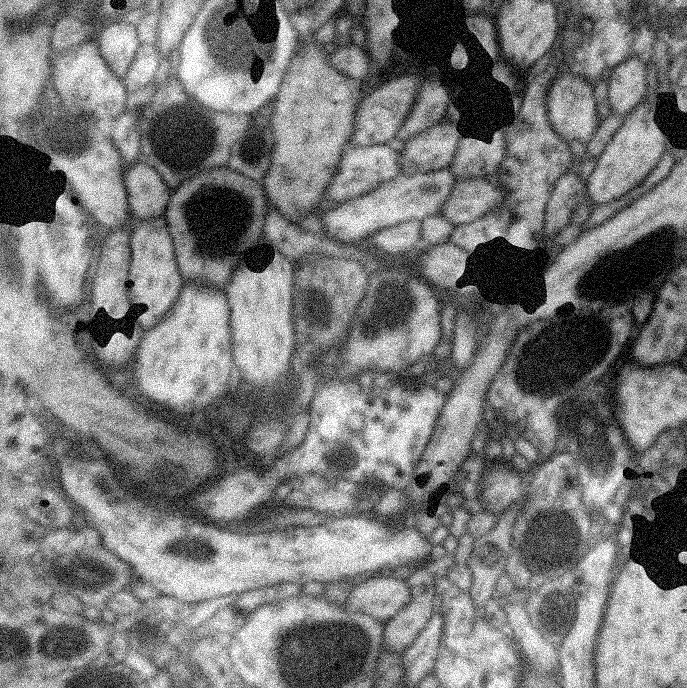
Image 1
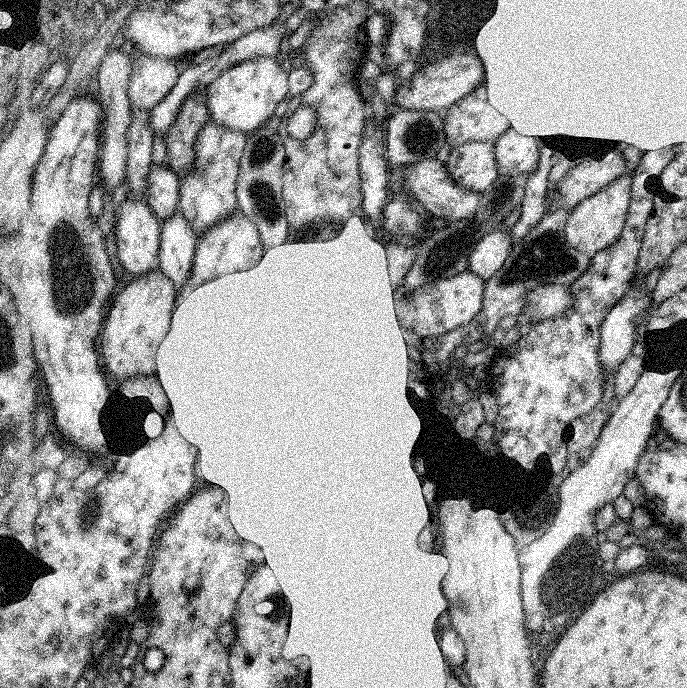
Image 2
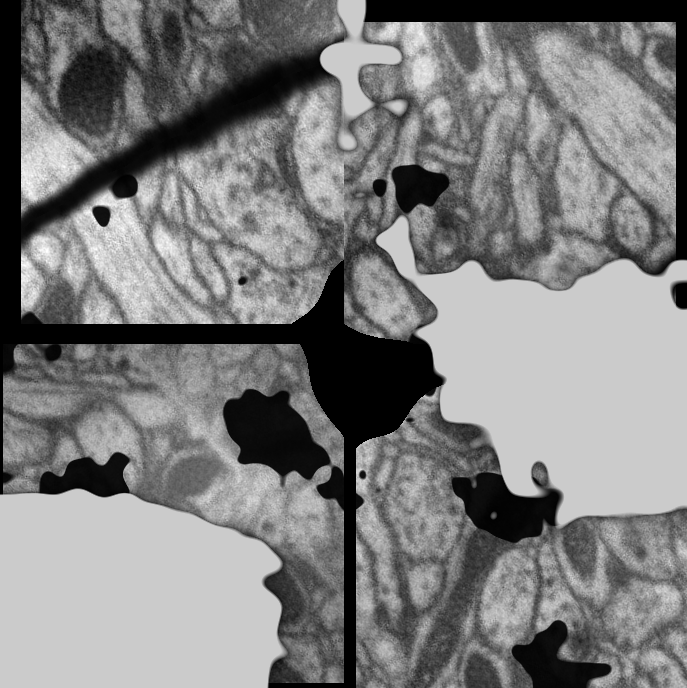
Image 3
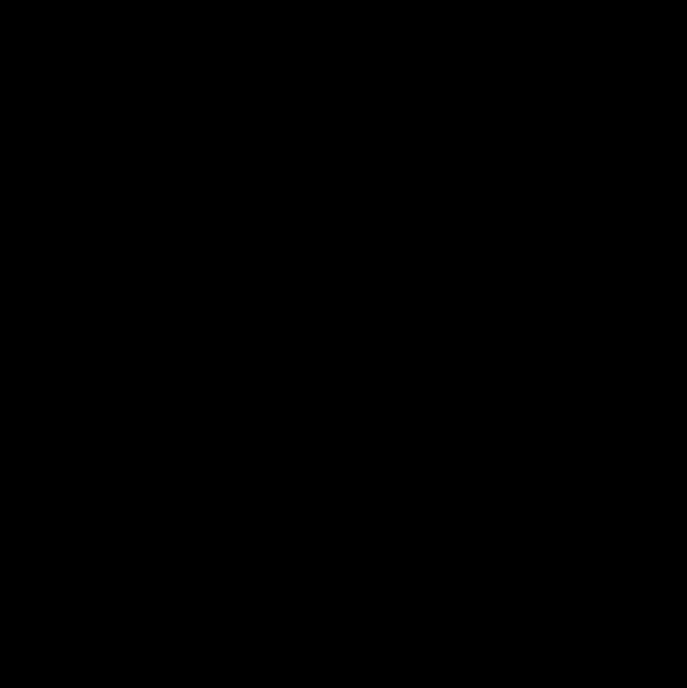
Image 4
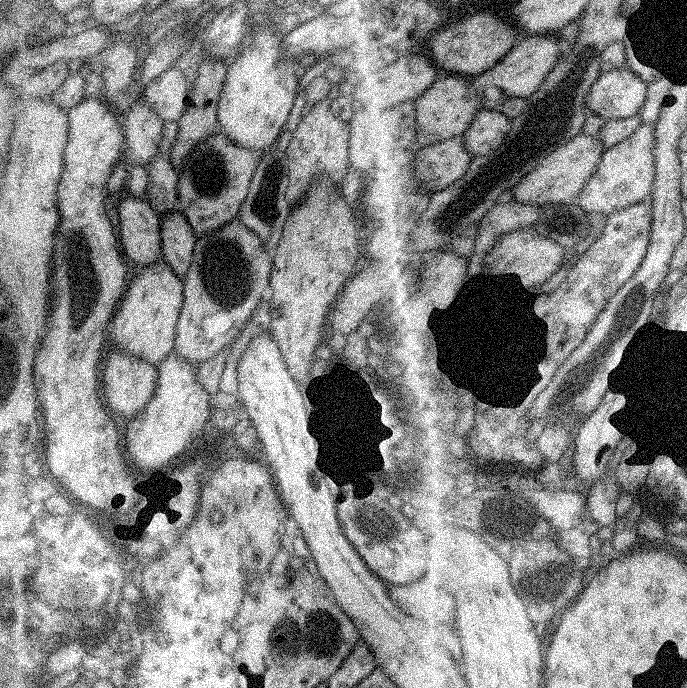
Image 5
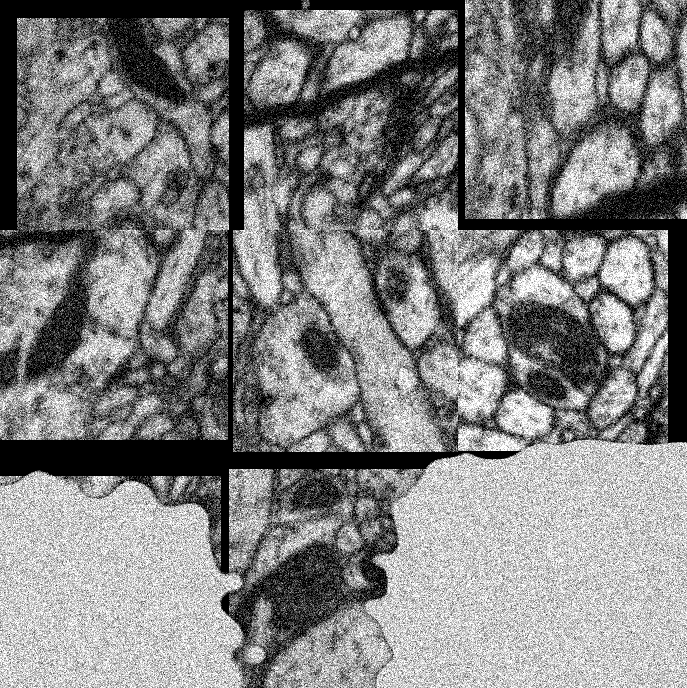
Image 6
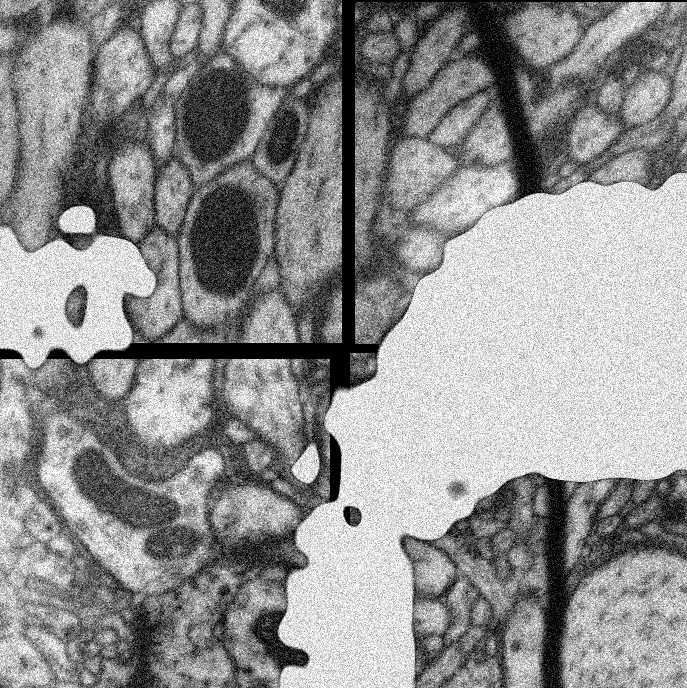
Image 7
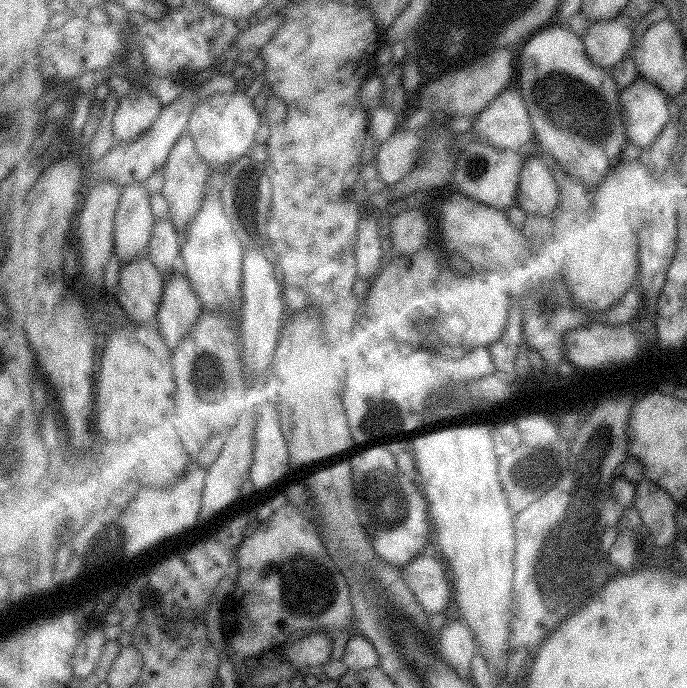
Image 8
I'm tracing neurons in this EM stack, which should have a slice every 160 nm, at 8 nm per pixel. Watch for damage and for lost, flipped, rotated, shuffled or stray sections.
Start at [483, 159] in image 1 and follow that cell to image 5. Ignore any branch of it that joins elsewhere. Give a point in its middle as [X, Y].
[491, 129]

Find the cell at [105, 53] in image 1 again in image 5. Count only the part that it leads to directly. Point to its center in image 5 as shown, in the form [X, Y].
[142, 123]

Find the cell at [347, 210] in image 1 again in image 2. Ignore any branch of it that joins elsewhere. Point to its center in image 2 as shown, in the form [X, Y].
[475, 165]

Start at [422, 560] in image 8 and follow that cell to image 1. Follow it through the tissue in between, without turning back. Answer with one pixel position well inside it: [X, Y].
[384, 595]

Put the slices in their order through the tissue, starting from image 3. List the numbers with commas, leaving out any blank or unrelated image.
3, 6, 8, 2, 5, 7, 1

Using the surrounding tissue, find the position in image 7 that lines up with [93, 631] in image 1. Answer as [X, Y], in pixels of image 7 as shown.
[80, 652]

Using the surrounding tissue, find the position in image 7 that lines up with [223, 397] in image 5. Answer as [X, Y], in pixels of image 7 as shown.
[220, 420]

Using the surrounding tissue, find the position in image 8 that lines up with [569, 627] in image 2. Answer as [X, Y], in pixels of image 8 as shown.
[570, 608]

